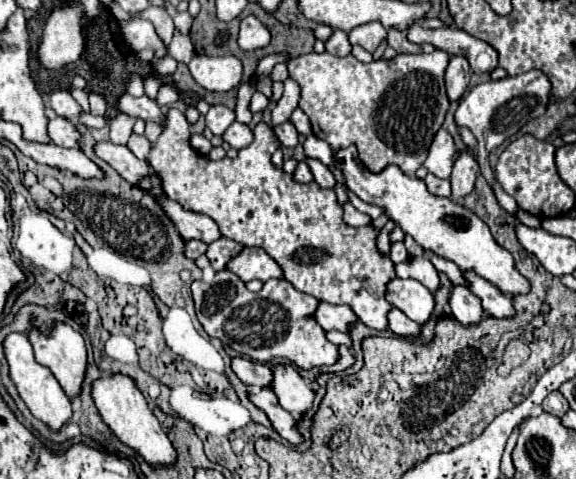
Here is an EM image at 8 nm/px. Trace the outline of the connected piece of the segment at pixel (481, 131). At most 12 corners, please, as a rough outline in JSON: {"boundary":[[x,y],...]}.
{"boundary":[[533,69],[475,85],[455,111],[477,137],[481,175],[499,205],[517,203],[487,165],[491,149],[547,109],[549,79]]}

